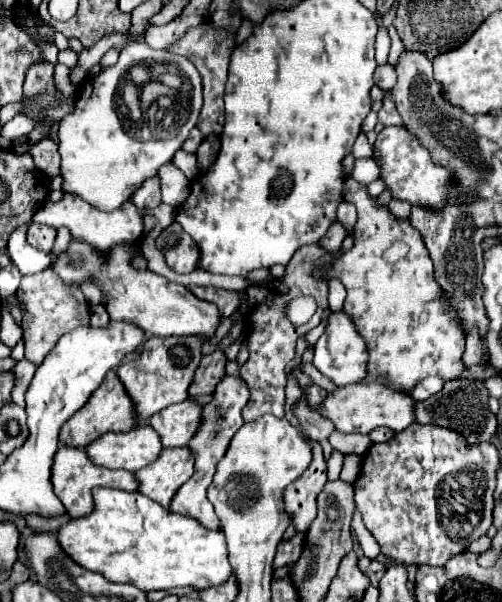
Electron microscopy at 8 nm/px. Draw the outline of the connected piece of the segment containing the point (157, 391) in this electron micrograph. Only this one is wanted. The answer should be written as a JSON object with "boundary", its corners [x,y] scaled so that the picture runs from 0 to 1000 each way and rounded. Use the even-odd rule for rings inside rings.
{"boundary":[[[347,558],[347,561],[295,561],[283,571],[283,588],[275,598],[243,601],[231,615],[235,628],[243,631],[251,654],[267,671],[271,704],[279,708],[291,701],[307,684],[355,671],[375,661],[378,631],[394,611],[394,598],[402,595],[402,568],[382,558]]]}

